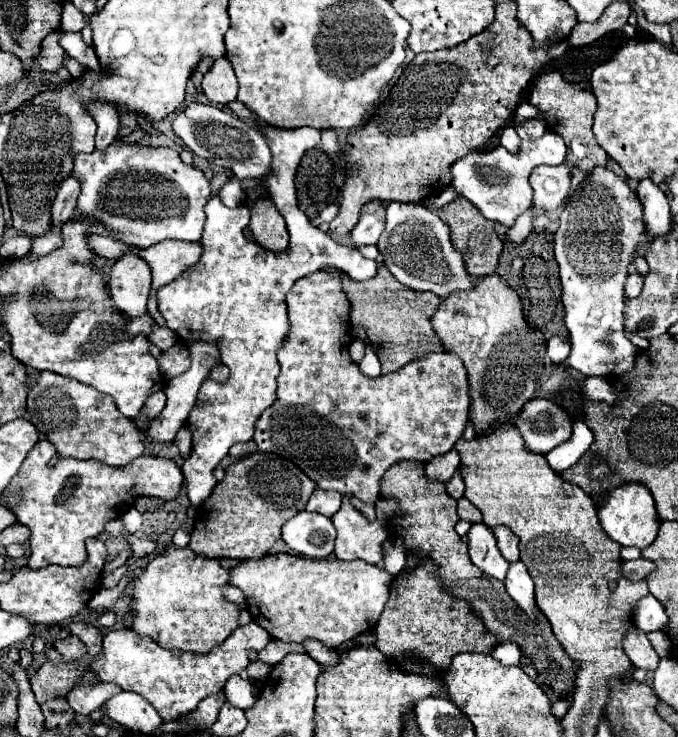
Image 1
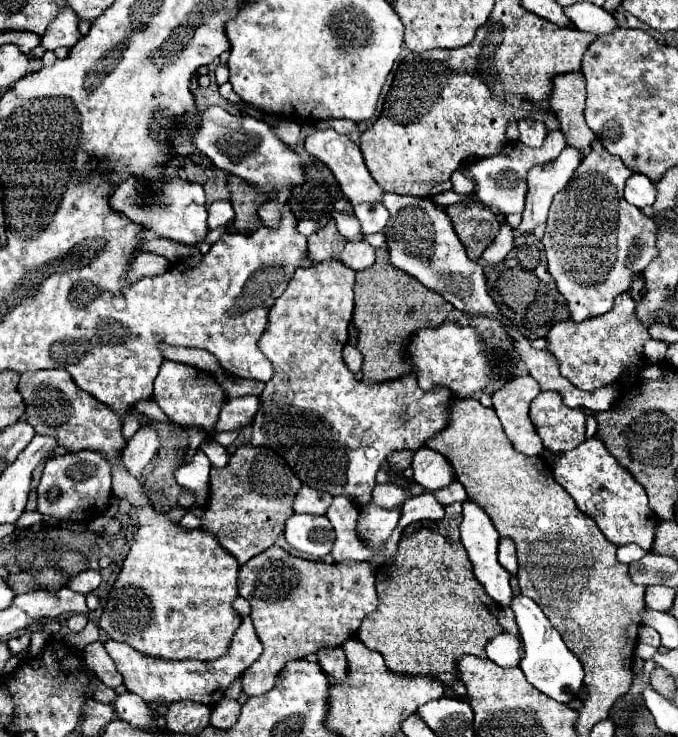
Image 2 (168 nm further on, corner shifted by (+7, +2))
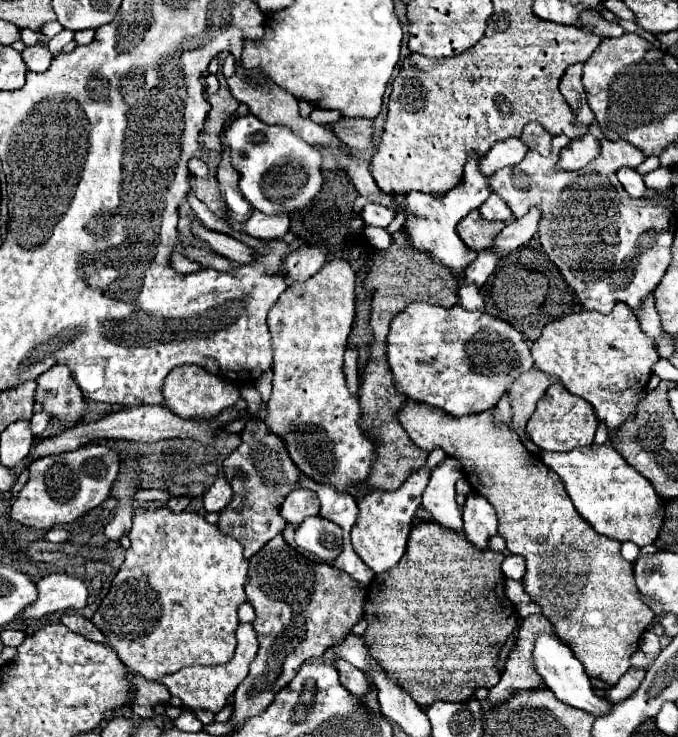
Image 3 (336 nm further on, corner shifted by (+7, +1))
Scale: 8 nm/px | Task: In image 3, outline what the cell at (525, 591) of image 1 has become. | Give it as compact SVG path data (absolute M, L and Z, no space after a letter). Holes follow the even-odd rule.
M536 633L532 661L534 661L536 673L542 677L544 685L556 695L558 701L562 701L562 703L566 703L570 707L576 707L576 709L584 709L584 711L588 711L588 713L592 713L596 717L606 715L610 711L610 703L606 703L606 699L594 695L590 677L586 675L586 669L576 659L572 649L566 643L562 643L560 639L556 639L552 635L546 635L546 633Z

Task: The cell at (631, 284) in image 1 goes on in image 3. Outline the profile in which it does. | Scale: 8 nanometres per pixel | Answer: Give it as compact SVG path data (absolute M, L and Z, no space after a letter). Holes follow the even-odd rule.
M616 303L608 315L580 311L548 323L540 339L532 343L532 357L540 371L556 375L572 395L588 401L596 417L606 421L608 433L634 413L638 403L634 395L646 387L650 367L660 359L654 341L640 329L626 303Z

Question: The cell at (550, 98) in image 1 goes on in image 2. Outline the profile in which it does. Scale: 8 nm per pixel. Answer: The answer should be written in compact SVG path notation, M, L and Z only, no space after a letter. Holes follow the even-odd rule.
M568 72L554 78L552 94L548 98L550 108L560 120L560 130L568 144L578 150L588 150L596 138L584 120L584 100L586 82L582 72Z

